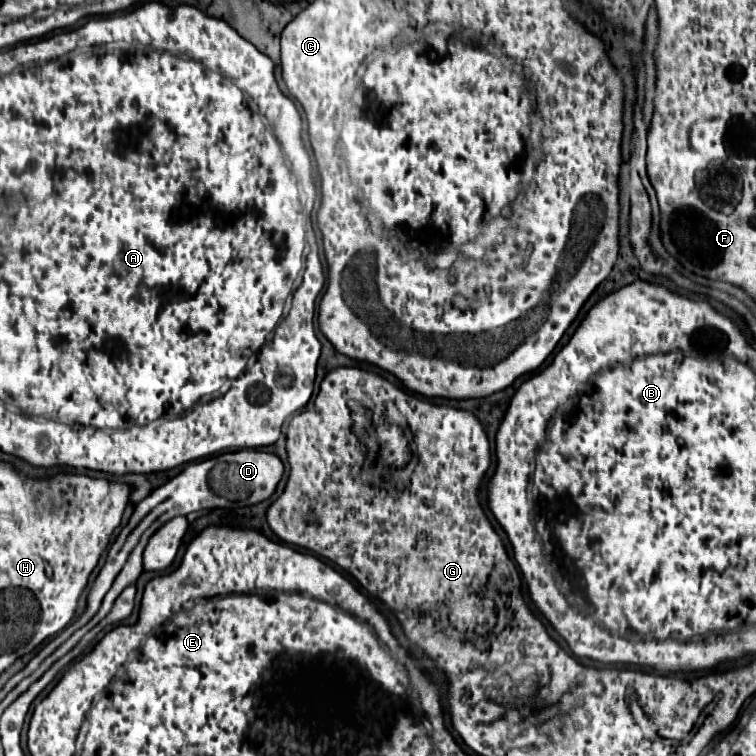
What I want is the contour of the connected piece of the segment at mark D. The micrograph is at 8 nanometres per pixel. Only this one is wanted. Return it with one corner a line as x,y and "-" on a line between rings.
241,449
232,451
232,453
224,453
224,455
216,455
212,459
204,459
198,463
190,463
174,479
178,485
176,491
164,503
156,506
138,524
128,536
128,543
124,545
124,549
128,549
128,553
131,553
144,531
166,511
173,512
174,515
188,515
188,513
194,513
200,509
214,509
214,507
220,507
220,497
222,497
222,507
226,507
226,503
230,507
232,507
232,503
256,505
256,503
268,499
276,491
276,485
280,483
282,475
284,475
282,461
274,453
264,452
260,449

